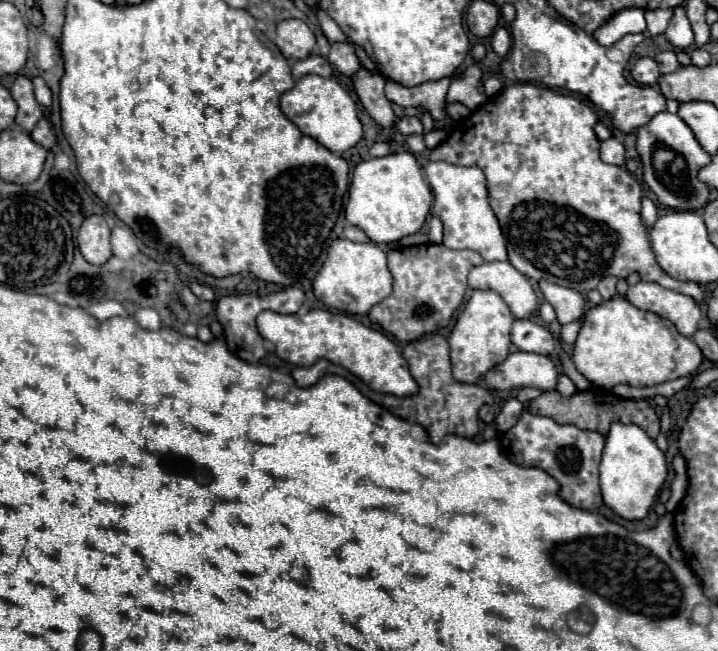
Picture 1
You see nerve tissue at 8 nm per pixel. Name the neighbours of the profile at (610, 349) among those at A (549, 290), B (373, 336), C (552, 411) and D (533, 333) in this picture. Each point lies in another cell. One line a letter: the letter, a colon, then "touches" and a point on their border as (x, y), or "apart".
A: touches (585, 313)
B: apart
C: touches (601, 387)
D: apart

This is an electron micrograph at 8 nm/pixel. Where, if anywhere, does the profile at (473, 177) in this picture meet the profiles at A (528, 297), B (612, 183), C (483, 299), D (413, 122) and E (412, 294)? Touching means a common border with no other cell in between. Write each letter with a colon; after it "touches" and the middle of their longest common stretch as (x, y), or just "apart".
A: touches (496, 260)
B: touches (487, 194)
C: apart
D: apart
E: touches (465, 249)

